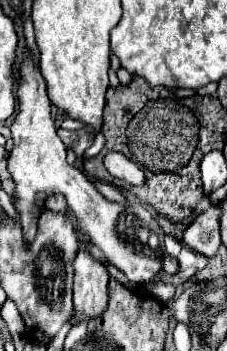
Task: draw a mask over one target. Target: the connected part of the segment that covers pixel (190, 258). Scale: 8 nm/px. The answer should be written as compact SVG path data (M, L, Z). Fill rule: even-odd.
M183 246L181 250L181 260L179 260L179 270L175 274L169 274L169 272L161 272L161 278L165 278L165 282L173 282L173 286L183 286L189 278L193 278L201 268L205 268L207 264L207 258L193 252L191 248Z

